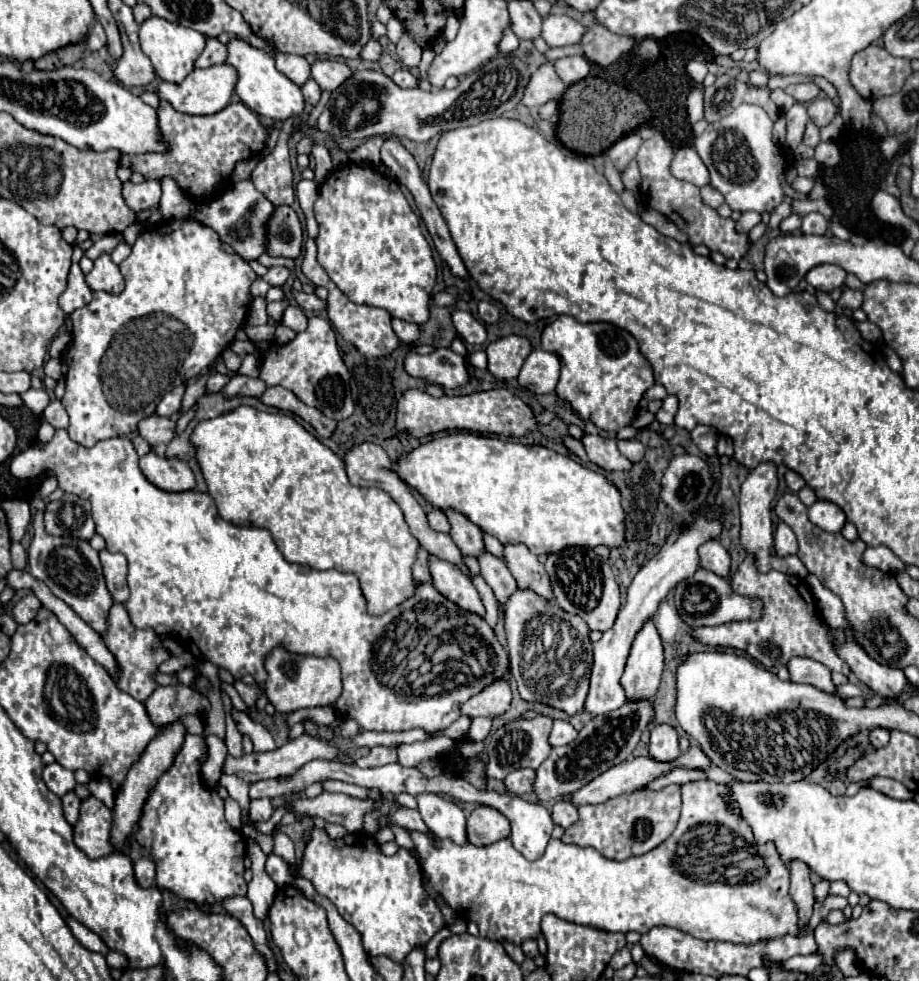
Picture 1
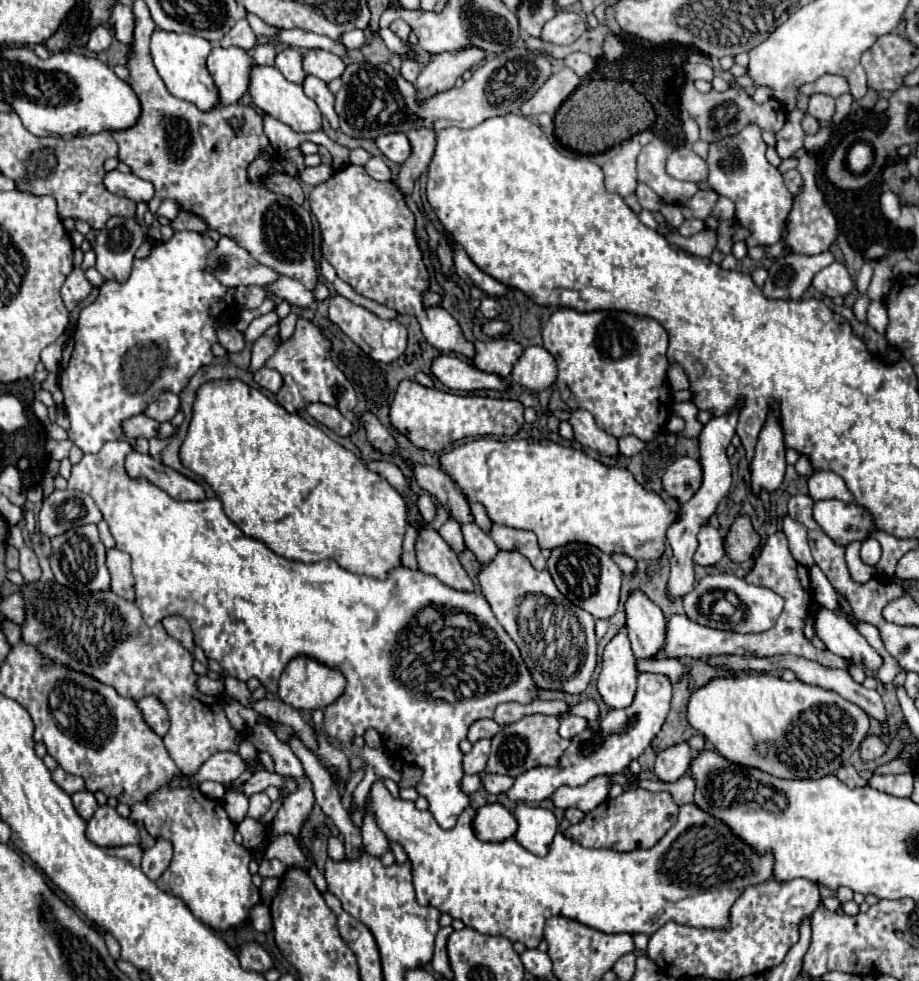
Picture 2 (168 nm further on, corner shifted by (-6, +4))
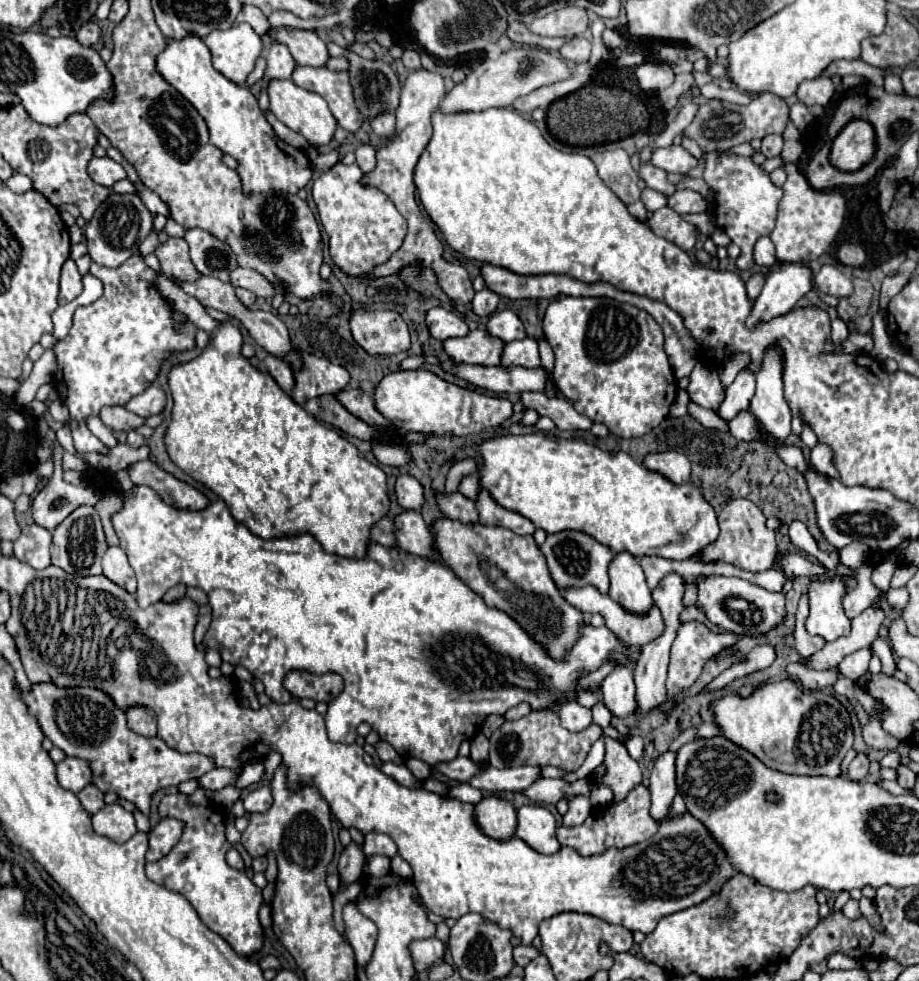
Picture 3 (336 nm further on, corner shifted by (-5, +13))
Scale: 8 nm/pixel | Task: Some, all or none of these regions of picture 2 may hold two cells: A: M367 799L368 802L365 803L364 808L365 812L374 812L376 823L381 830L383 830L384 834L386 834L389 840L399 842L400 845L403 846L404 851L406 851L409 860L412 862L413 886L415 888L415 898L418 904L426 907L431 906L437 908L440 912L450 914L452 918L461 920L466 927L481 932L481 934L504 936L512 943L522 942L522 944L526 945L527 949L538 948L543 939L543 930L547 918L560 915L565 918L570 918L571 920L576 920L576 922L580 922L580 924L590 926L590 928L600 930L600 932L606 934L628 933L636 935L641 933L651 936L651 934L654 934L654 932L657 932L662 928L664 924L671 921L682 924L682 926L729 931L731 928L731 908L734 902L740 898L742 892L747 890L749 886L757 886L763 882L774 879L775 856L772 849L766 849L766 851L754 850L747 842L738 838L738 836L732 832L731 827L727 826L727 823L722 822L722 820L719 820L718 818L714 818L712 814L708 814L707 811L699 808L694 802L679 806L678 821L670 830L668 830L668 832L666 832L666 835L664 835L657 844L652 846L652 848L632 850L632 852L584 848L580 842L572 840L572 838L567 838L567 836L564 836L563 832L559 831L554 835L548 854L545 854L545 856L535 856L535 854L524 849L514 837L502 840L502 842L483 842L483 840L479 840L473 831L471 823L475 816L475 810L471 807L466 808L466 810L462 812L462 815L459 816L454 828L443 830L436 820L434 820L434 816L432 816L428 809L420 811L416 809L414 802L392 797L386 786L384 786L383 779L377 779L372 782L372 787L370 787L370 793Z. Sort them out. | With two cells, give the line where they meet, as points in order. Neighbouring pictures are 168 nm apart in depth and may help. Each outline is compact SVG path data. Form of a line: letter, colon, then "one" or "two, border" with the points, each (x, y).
A: one

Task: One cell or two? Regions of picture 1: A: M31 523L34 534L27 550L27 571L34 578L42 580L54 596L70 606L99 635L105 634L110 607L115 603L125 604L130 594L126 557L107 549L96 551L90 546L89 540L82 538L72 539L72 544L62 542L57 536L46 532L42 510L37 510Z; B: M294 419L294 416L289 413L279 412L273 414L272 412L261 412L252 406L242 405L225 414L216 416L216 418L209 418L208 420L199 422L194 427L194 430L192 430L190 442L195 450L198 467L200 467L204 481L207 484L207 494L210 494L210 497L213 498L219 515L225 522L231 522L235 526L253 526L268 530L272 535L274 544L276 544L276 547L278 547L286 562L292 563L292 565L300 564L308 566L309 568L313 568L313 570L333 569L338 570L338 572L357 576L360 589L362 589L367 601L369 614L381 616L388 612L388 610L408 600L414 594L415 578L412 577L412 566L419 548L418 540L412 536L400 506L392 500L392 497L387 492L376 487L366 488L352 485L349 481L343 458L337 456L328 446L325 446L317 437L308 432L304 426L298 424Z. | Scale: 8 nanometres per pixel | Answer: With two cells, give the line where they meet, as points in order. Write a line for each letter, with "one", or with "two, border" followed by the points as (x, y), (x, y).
A: two, border (99, 551), (98, 559), (104, 583), (114, 603)
B: one

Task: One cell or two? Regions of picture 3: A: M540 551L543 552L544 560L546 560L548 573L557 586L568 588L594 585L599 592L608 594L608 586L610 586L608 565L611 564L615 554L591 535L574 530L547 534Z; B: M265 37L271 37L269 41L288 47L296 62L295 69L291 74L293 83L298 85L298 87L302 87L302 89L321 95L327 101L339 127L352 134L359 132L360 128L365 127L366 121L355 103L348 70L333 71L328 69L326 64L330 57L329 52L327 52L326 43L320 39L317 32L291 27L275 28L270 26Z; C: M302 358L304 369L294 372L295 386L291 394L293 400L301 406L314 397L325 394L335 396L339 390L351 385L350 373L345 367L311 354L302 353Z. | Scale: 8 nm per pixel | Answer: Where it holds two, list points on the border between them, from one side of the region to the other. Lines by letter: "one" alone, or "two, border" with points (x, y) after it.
A: one
B: two, border (296, 65), (311, 65), (325, 66)
C: one

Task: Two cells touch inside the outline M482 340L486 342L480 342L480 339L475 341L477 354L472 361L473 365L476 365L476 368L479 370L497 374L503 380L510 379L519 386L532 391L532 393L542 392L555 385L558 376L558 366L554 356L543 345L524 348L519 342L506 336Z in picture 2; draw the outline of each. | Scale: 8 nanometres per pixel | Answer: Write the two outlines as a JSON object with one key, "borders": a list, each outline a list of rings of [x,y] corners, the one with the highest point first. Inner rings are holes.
{"borders":[[[[506,336],[482,340],[486,342],[480,342],[480,339],[475,341],[477,354],[472,361],[473,365],[484,372],[497,374],[503,380],[509,379],[525,348]]],[[[535,345],[524,349],[509,379],[532,393],[539,393],[555,385],[557,376],[554,356],[543,345]]]]}

